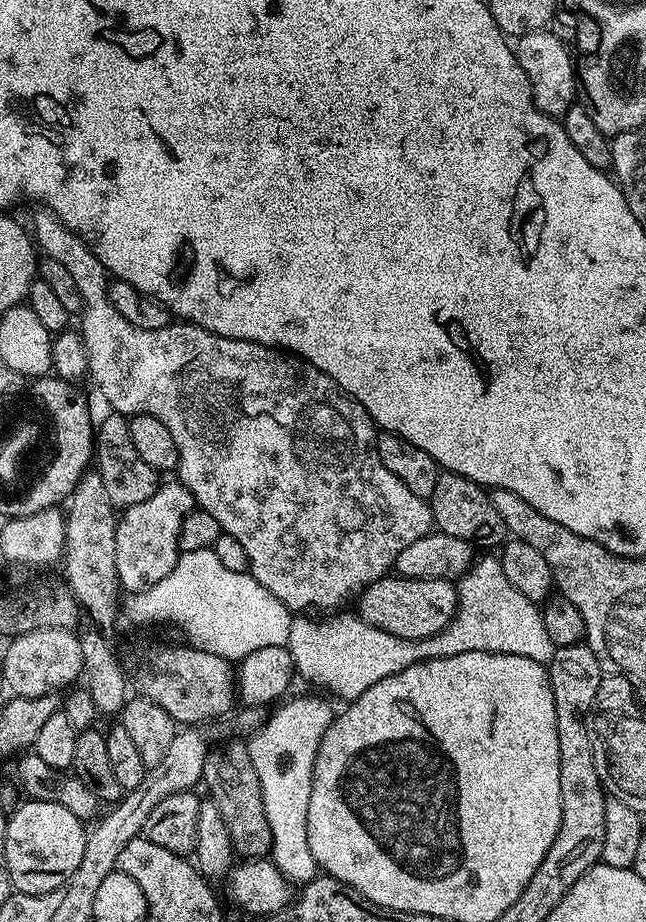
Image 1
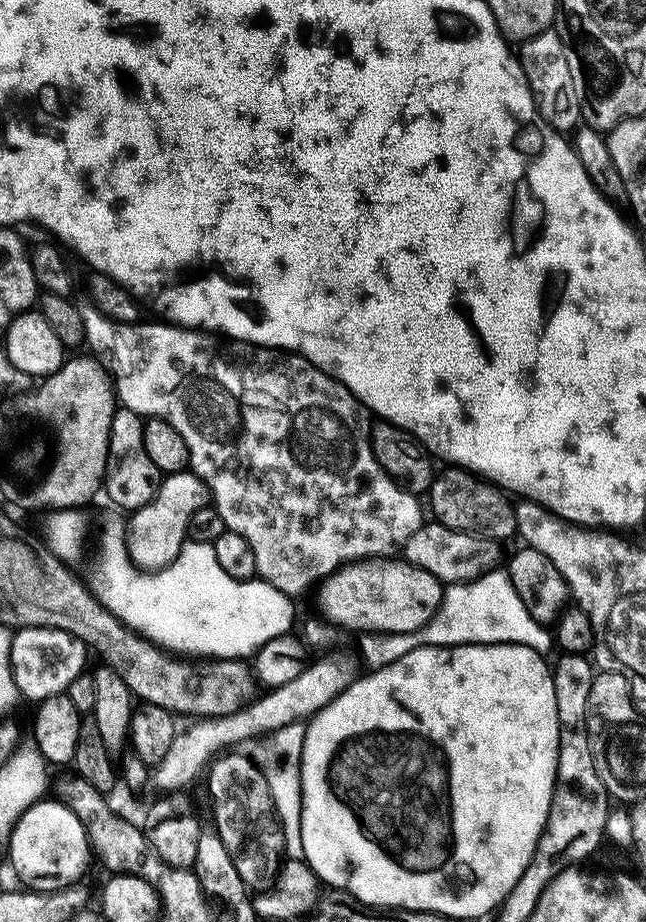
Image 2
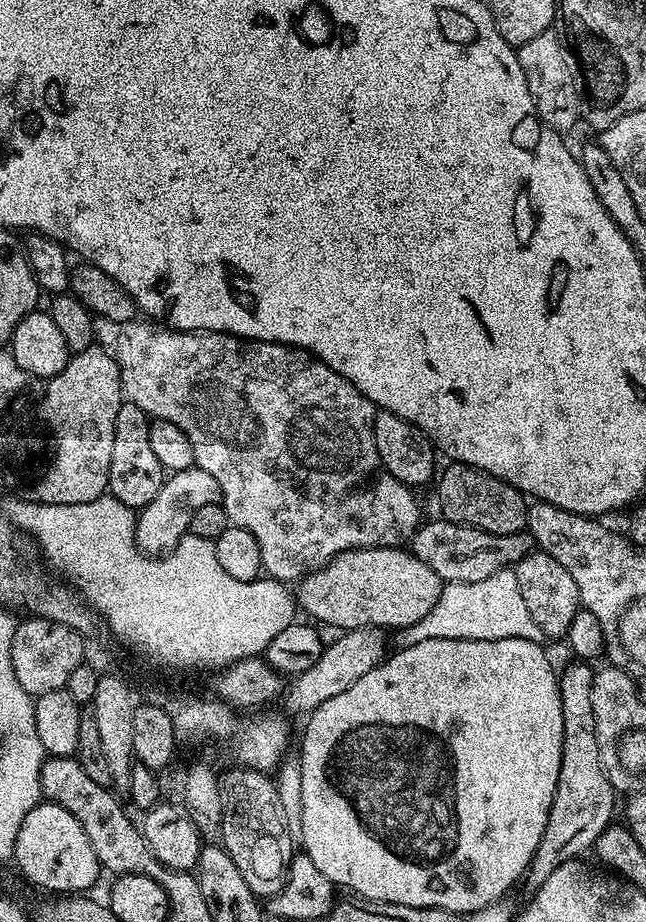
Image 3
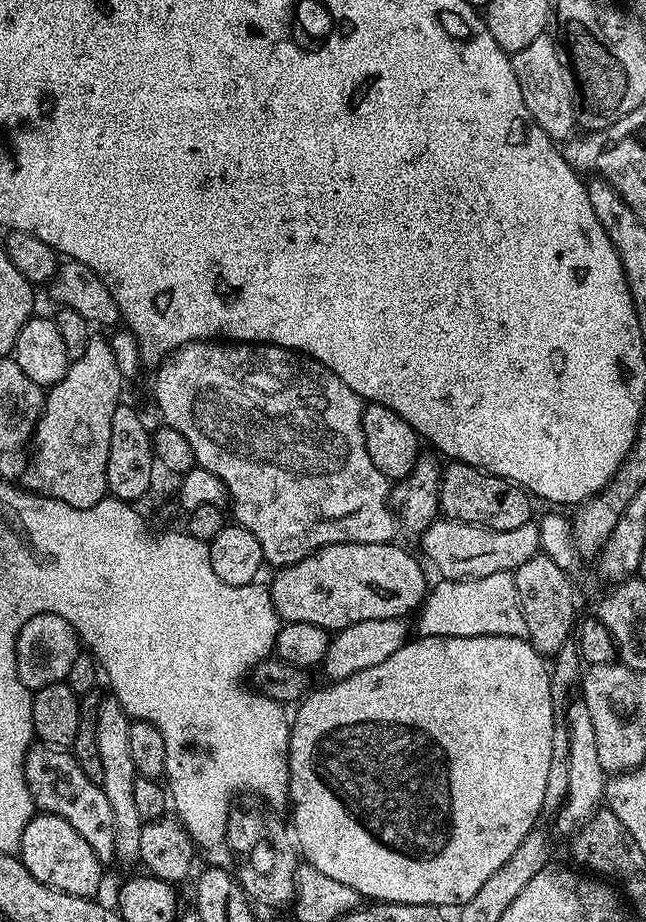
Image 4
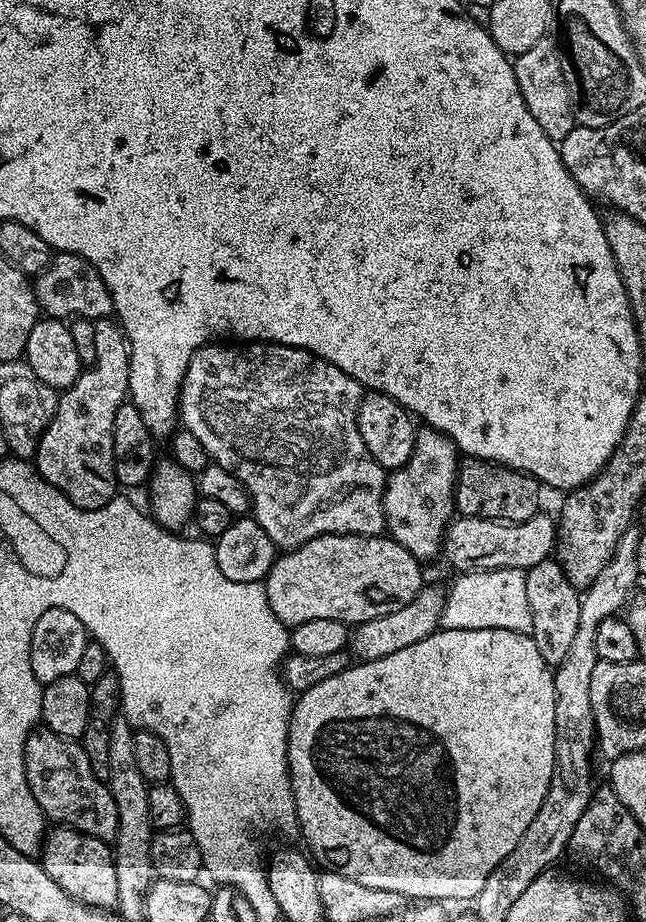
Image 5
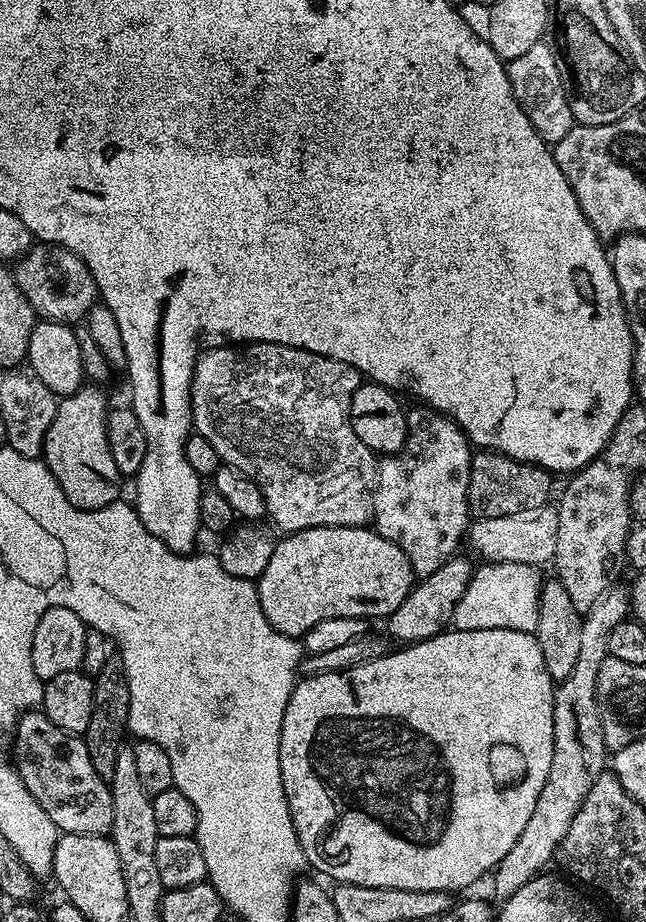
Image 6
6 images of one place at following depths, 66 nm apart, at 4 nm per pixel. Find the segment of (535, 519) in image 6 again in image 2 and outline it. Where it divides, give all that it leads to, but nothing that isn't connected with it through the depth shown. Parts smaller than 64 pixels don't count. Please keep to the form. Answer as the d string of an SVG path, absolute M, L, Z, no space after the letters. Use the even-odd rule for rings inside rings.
M425 522L418 530L414 530L414 534L410 534L410 538L404 543L402 556L409 564L434 574L434 578L445 585L462 584L476 580L497 567L496 548L497 545L491 540L472 536L468 532L459 532L435 522Z

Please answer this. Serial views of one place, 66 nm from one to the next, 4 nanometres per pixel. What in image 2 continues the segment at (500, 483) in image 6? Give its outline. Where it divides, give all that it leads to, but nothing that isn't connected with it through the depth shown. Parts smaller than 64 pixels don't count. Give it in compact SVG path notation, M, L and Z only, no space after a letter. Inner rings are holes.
M448 466L448 467L445 467L445 469L446 469L445 472L442 473L441 476L439 473L439 475L437 475L435 479L433 479L432 487L429 488L426 493L426 499L428 499L428 504L429 504L429 505L427 504L427 507L430 509L430 512L431 512L430 507L432 507L432 512L434 515L436 515L436 516L433 516L435 523L441 524L442 526L446 526L447 528L453 528L454 530L458 530L459 532L468 532L472 536L478 536L485 540L491 540L493 542L501 542L500 540L508 540L511 538L511 536L515 537L517 535L516 510L515 510L513 501L509 499L509 497L505 495L505 493L501 491L501 489L497 488L495 484L477 476L476 473L469 472L459 466Z

